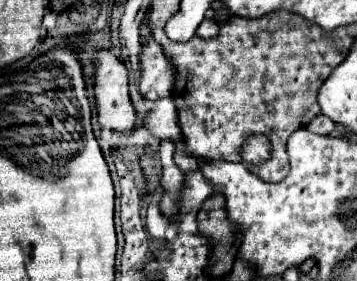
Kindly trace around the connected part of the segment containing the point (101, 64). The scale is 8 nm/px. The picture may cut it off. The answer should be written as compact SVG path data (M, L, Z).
M98 51L94 57L94 99L100 125L124 135L130 135L134 131L136 109L128 95L128 69L112 51Z

